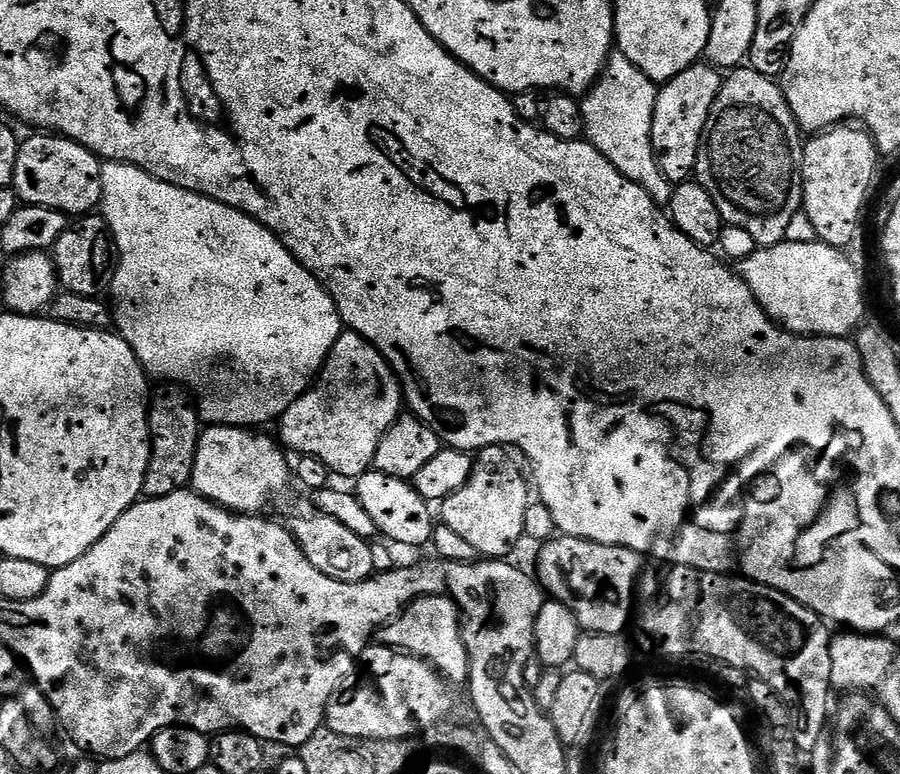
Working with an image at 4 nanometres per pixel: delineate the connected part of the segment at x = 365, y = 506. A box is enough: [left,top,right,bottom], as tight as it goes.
[354,470,438,548]

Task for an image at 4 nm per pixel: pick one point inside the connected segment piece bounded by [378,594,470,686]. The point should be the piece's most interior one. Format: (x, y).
(429, 628)

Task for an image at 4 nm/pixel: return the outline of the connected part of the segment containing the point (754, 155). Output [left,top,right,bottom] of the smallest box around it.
[694,66,805,248]

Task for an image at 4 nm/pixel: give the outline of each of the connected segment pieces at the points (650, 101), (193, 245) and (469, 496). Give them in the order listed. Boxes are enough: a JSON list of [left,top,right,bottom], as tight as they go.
[[582,54,674,206],[99,160,346,429],[438,444,530,560]]

